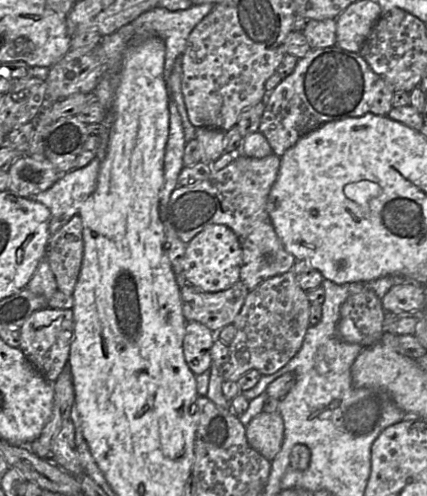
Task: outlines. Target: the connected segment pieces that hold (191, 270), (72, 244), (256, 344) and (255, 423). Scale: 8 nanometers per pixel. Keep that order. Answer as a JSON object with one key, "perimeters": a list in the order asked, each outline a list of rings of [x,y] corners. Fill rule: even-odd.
{"perimeters":[[[[211,224],[186,244],[182,275],[187,283],[204,292],[220,292],[240,281],[242,248],[235,233],[223,224]]],[[[76,214],[51,235],[45,257],[55,276],[58,290],[66,295],[73,295],[83,254],[82,219]]],[[[293,270],[268,278],[249,291],[233,325],[236,334],[229,344],[229,359],[220,367],[224,381],[237,382],[243,374],[252,369],[265,376],[284,367],[300,350],[310,326],[310,301],[307,292],[297,283]]],[[[261,411],[246,425],[248,444],[268,461],[272,461],[281,449],[284,438],[284,422],[280,413]]]]}

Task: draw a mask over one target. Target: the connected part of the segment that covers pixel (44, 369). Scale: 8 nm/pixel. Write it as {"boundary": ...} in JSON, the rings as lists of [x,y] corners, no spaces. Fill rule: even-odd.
{"boundary":[[[45,308],[32,313],[19,329],[19,349],[27,360],[50,382],[54,382],[66,366],[73,328],[72,309]]]}

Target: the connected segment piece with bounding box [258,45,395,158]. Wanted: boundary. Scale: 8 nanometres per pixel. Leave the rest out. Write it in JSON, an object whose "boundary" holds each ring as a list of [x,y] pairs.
{"boundary":[[[337,45],[311,49],[303,58],[298,60],[294,71],[267,94],[265,110],[258,131],[265,136],[273,153],[281,158],[301,137],[327,122],[348,117],[360,117],[366,113],[380,116],[388,115],[393,108],[394,92],[392,87],[370,68],[359,53],[343,50]]]}

